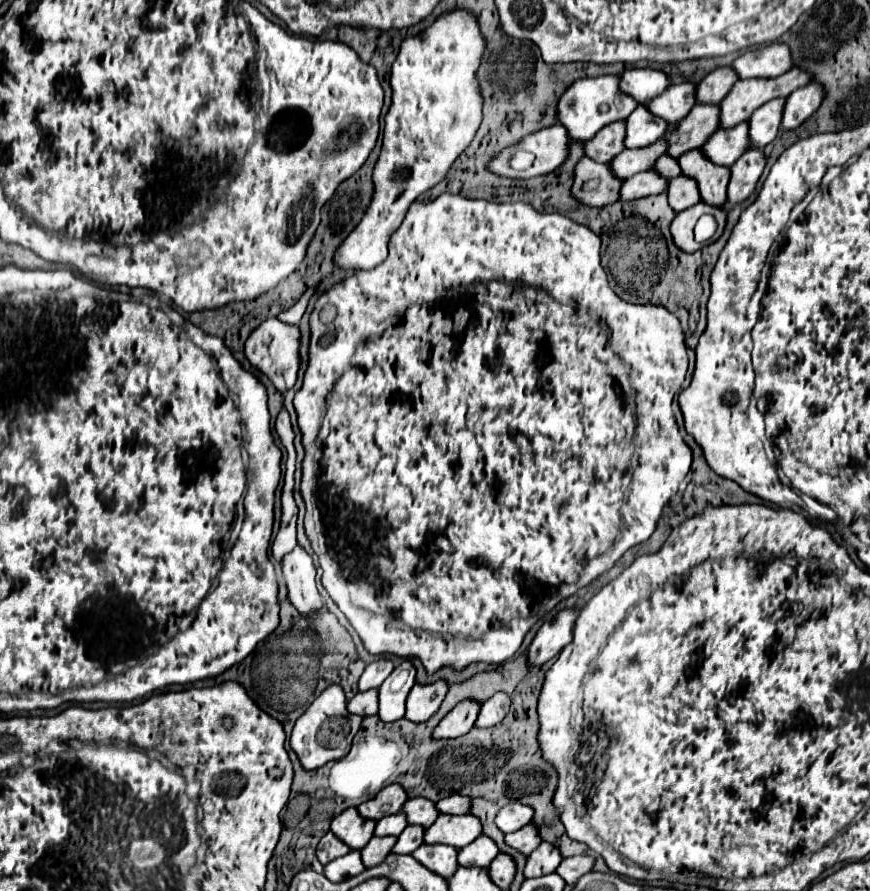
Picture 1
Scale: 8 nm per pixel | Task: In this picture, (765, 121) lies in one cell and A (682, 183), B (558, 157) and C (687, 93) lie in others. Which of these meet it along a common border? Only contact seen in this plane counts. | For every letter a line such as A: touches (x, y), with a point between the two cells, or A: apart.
A: apart
B: apart
C: apart

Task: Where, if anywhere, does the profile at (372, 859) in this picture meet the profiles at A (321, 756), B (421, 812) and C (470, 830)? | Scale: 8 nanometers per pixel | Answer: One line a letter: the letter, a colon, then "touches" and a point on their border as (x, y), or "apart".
A: apart
B: apart
C: apart

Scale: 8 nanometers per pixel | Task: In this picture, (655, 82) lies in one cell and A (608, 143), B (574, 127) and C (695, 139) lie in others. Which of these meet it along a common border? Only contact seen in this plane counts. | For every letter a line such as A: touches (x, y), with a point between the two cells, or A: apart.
A: apart
B: touches (625, 93)
C: apart

